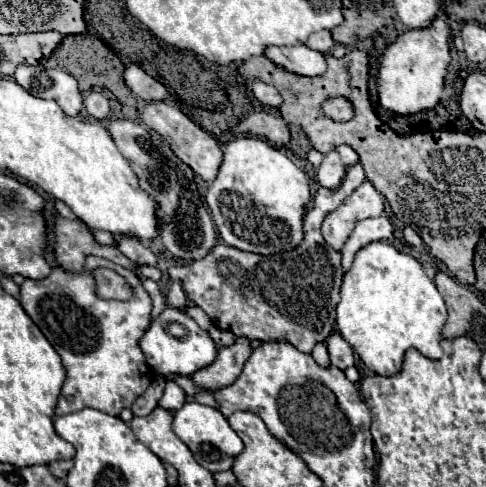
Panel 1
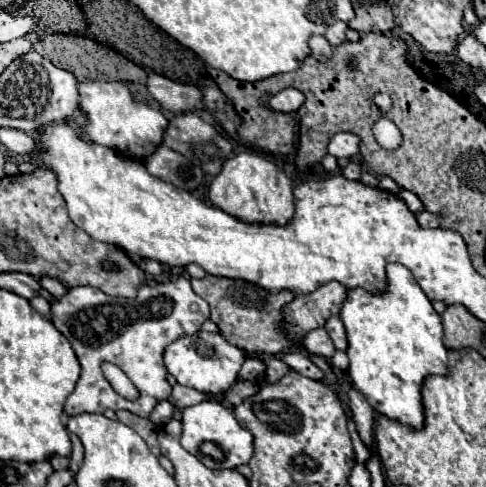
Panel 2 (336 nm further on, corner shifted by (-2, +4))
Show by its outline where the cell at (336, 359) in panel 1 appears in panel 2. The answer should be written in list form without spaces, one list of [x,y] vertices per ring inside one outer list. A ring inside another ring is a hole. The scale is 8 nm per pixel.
[[[332,316],[330,320],[326,320],[324,328],[328,330],[334,346],[336,346],[338,350],[346,350],[346,346],[348,346],[348,344],[346,344],[346,330],[344,330],[344,324],[340,322],[340,318],[338,318],[338,316]]]

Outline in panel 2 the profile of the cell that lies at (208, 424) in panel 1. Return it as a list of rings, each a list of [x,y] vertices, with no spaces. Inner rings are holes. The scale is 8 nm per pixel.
[[[204,400],[196,406],[188,406],[182,410],[182,446],[196,456],[204,466],[220,470],[220,468],[236,468],[240,464],[248,464],[252,456],[252,434],[244,430],[230,408],[220,404],[218,400]]]

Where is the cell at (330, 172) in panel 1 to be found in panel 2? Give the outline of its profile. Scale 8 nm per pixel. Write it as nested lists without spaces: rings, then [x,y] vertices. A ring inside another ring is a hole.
[[[340,132],[330,140],[328,154],[336,158],[354,158],[358,154],[358,144],[360,144],[360,138],[356,134]]]

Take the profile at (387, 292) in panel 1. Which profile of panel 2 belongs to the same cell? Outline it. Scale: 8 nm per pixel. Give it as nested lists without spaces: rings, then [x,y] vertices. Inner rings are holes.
[[[398,262],[388,264],[386,288],[382,292],[366,292],[364,288],[350,288],[340,308],[340,320],[346,322],[346,334],[348,334],[346,354],[350,358],[348,376],[352,384],[366,396],[366,400],[378,414],[384,414],[412,428],[420,428],[424,424],[422,398],[420,398],[422,380],[430,374],[444,376],[448,372],[448,358],[446,358],[448,350],[442,344],[442,334],[444,334],[442,318],[432,308],[428,296],[422,292],[412,272]]]

